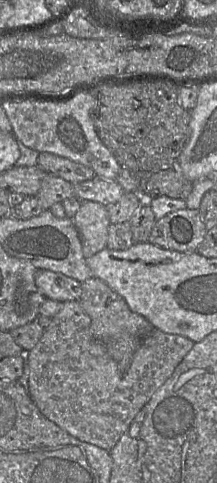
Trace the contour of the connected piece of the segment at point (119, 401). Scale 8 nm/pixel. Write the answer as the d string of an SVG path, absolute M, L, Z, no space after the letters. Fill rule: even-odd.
M65 301L36 346L25 352L29 366L28 392L43 415L71 436L110 451L155 392L172 376L194 344L186 337L154 329L142 340L129 369L122 373L106 347L93 337L90 317L80 302Z

